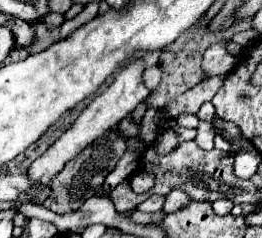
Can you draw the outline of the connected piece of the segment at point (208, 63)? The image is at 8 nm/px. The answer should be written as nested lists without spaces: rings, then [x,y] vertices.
[[[213,44],[207,48],[207,52],[203,56],[203,74],[207,78],[227,74],[233,70],[235,64],[237,64],[237,60],[231,58],[231,54],[225,50],[225,44]]]

